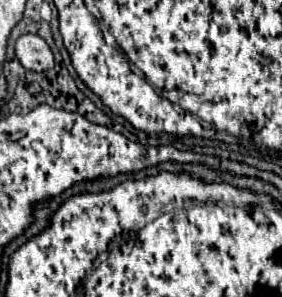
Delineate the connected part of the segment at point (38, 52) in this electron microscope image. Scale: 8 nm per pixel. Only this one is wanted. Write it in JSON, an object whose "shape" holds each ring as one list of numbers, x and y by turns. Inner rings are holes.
{"shape":[[20,35,16,41,16,57,32,71,46,71,54,67,54,55,40,35]]}

